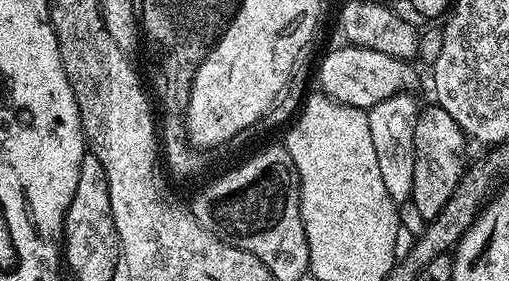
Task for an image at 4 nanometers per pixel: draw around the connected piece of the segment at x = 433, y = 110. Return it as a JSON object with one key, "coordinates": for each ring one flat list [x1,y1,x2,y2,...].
{"coordinates":[[436,102,423,107,416,118,414,135,414,173,412,174,412,194,409,201,416,204,426,221,432,221,444,210,452,190,462,180,468,167,466,160,468,137,461,126]]}

